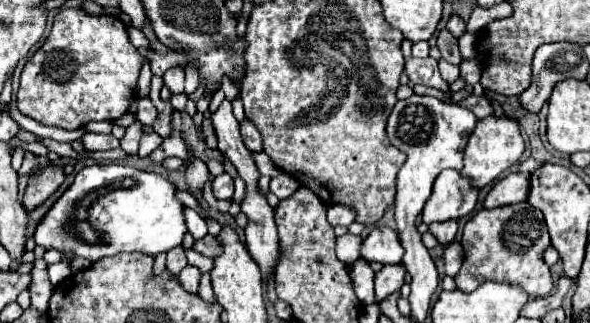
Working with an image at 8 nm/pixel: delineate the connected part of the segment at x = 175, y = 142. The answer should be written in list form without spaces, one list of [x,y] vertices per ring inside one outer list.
[[[174,111],[170,123],[172,123],[172,131],[170,131],[170,135],[164,137],[164,139],[162,139],[162,145],[160,145],[158,149],[154,149],[154,151],[148,155],[152,161],[162,163],[166,157],[180,157],[180,159],[184,159],[184,155],[186,155],[184,141],[182,141],[182,137],[180,137],[182,113],[180,113],[180,111]]]

